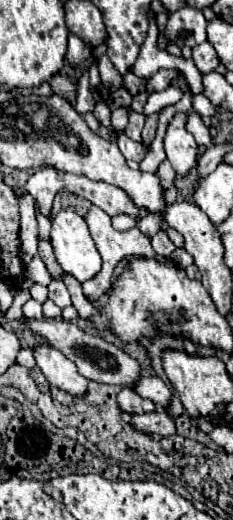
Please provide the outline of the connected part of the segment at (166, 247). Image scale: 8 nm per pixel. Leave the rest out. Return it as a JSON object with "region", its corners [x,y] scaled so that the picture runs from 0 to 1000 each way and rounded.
{"region":[[[678,450],[652,458],[652,477],[670,488],[712,492],[712,496],[755,481],[755,473],[738,469],[738,462],[721,454],[678,454]]]}

